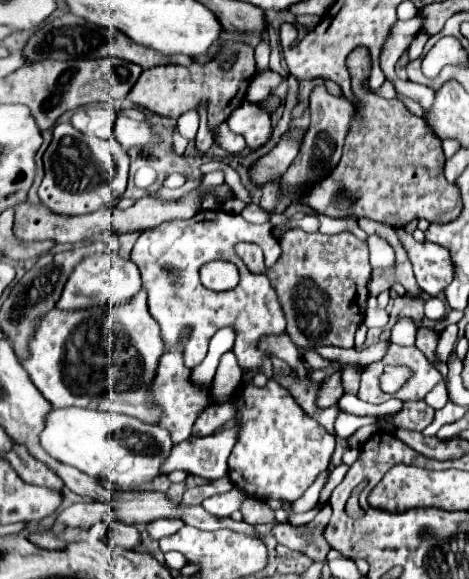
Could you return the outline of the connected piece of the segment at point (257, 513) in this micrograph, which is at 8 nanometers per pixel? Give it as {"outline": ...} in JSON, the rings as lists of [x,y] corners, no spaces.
{"outline":[[[252,499],[252,501],[246,501],[242,507],[240,507],[242,515],[244,515],[244,521],[252,523],[252,525],[260,525],[260,523],[272,523],[274,521],[274,509],[266,503],[266,501],[260,501],[260,499]]]}

